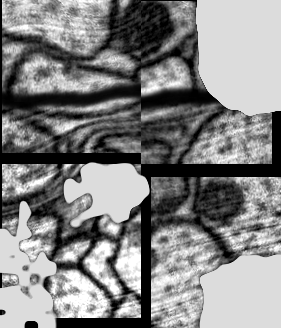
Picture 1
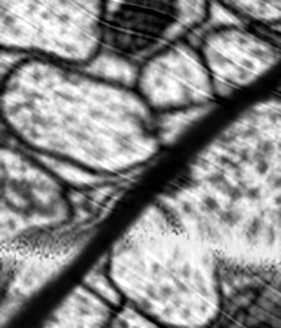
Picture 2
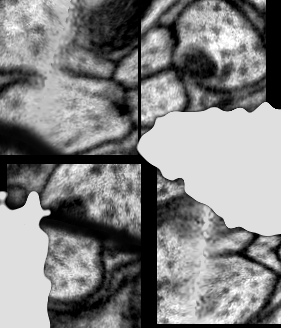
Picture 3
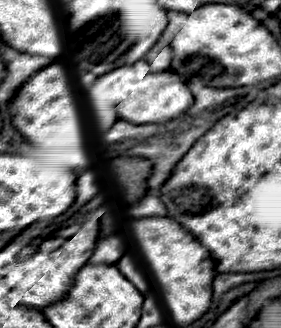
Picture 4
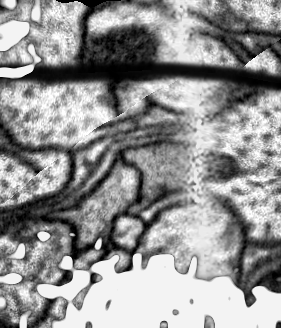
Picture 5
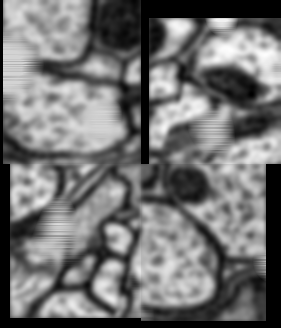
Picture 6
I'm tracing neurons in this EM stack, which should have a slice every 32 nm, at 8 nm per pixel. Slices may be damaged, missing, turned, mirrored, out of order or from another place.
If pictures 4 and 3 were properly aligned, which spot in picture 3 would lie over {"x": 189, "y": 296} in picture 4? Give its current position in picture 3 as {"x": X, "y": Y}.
{"x": 82, "y": 269}

